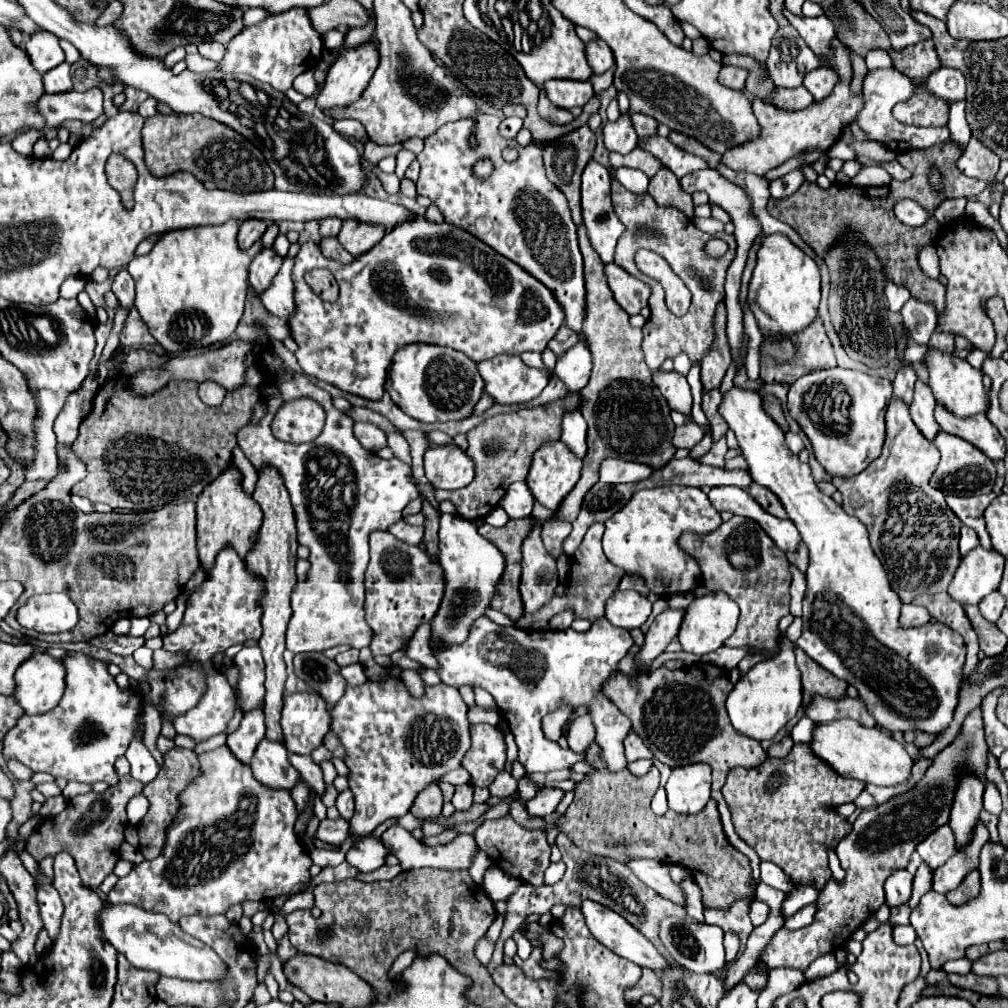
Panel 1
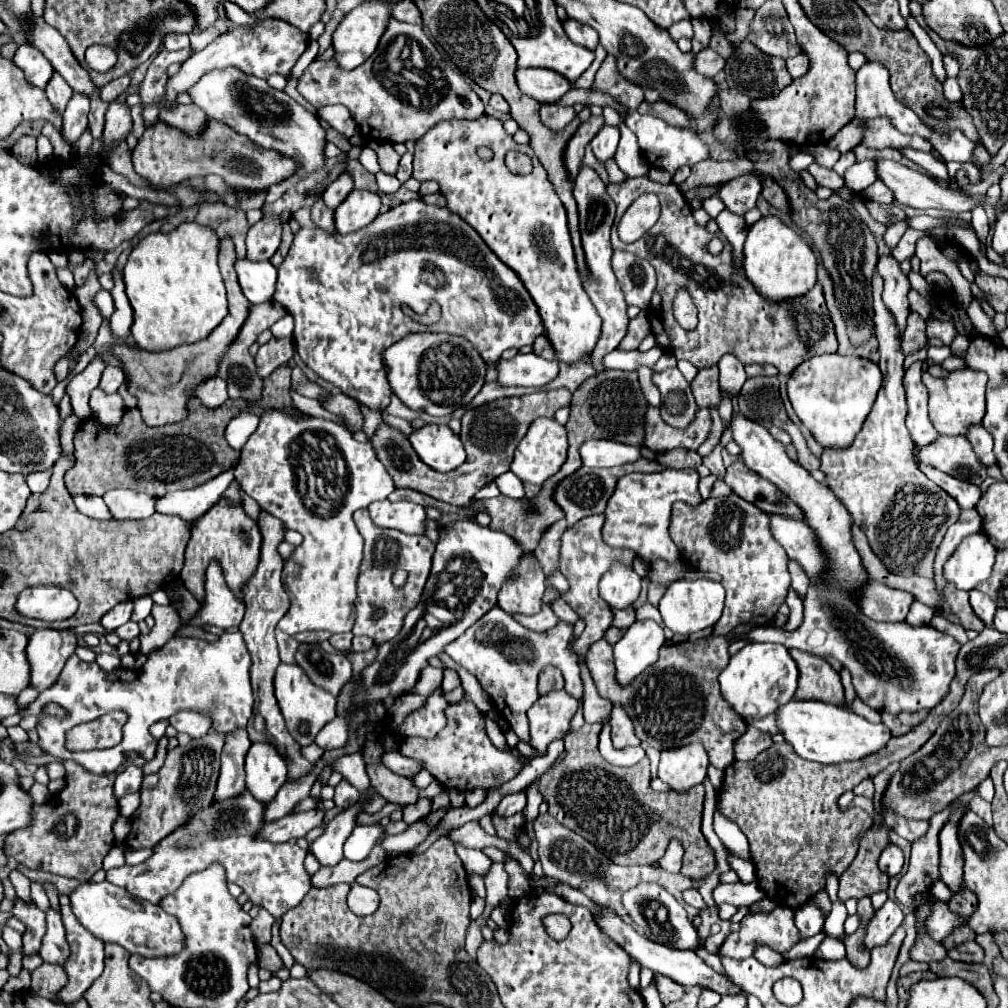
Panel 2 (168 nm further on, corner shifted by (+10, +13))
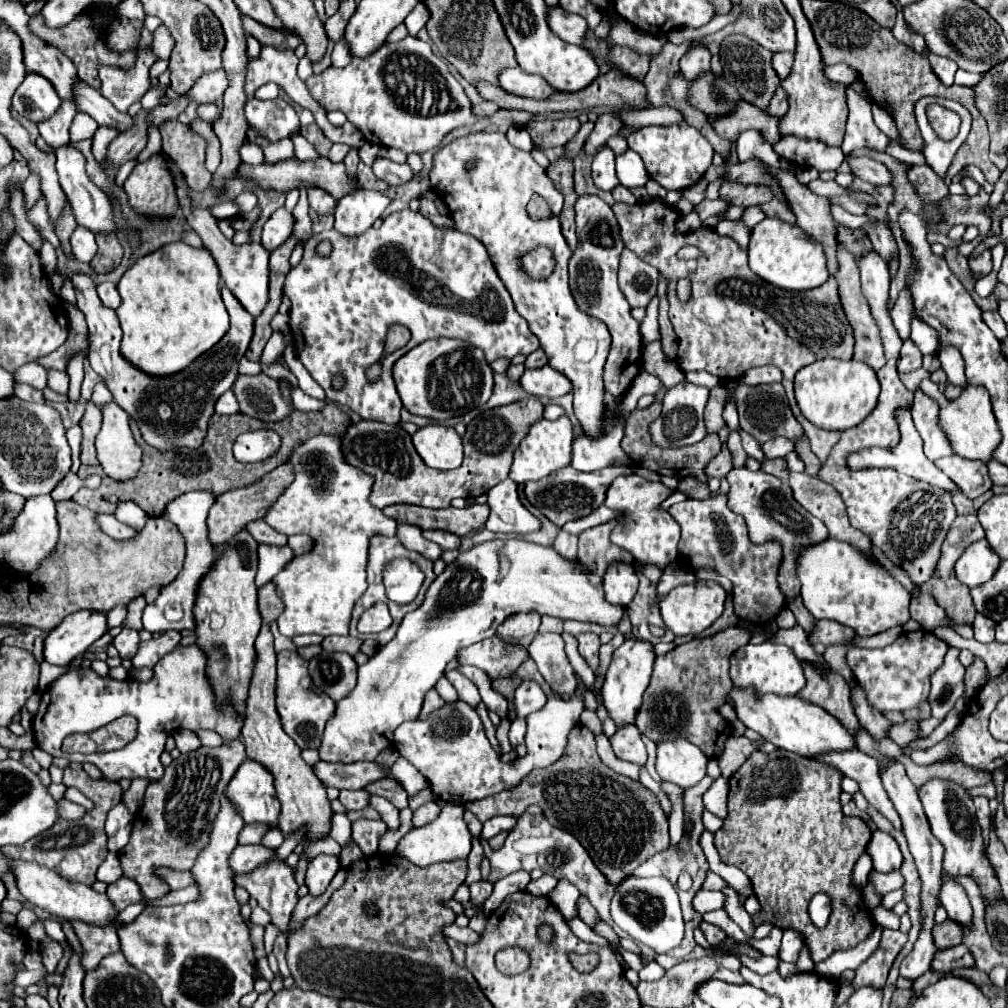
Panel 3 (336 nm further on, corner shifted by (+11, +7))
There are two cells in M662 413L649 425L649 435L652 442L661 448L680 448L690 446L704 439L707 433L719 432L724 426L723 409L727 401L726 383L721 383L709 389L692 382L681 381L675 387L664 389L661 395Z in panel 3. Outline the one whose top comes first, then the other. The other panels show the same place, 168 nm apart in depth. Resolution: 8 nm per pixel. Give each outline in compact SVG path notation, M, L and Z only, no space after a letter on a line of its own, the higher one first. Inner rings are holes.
M681 381L675 387L664 389L661 395L662 413L649 425L652 442L661 448L680 448L693 445L704 439L707 430L703 413L708 396L708 388L688 381Z
M721 383L709 389L703 418L707 433L719 432L724 426L723 409L727 401L726 383Z

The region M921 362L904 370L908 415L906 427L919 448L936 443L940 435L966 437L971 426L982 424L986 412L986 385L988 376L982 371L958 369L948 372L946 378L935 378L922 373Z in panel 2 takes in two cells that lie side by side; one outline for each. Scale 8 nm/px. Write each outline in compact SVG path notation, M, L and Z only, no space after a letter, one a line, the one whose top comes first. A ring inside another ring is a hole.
M916 362L904 370L903 386L906 391L908 415L906 427L919 448L936 443L940 434L933 427L928 416L928 389L922 382L921 362Z
M962 368L948 372L946 378L935 378L923 373L922 382L929 394L929 419L940 435L966 437L971 426L982 424L986 412L986 373Z

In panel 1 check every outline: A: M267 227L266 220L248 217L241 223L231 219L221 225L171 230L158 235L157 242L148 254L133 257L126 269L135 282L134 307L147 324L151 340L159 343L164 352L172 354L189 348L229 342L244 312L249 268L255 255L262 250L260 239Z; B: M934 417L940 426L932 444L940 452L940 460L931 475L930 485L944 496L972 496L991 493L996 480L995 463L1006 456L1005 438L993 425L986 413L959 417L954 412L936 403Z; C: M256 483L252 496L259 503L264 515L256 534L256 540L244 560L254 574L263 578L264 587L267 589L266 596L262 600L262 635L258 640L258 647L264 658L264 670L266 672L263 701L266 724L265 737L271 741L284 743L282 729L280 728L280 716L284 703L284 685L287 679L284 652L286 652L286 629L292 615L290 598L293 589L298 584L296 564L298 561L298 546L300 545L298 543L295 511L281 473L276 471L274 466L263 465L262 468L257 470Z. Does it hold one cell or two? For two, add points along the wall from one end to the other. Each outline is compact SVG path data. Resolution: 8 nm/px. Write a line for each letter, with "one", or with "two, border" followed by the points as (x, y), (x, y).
A: two, border (240, 223), (236, 240), (242, 247), (246, 248), (257, 239), (259, 240)
B: two, border (940, 431), (946, 431), (967, 439), (978, 447), (993, 463)
C: one

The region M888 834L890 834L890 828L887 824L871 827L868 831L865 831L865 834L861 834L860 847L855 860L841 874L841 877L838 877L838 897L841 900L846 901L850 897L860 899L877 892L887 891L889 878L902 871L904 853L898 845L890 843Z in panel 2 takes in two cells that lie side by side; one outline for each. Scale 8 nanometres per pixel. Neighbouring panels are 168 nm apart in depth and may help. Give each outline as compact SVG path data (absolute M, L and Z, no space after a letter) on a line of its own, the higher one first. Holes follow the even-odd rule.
M887 824L871 827L865 834L861 834L860 847L841 877L838 877L838 897L841 900L874 895L887 891L890 876L881 871L878 860L883 849L890 843L890 828Z
M889 843L887 847L883 849L881 852L881 856L878 860L878 866L880 867L881 871L884 871L885 874L893 877L897 875L901 868L903 868L904 863L904 853L902 849L898 847L898 845Z

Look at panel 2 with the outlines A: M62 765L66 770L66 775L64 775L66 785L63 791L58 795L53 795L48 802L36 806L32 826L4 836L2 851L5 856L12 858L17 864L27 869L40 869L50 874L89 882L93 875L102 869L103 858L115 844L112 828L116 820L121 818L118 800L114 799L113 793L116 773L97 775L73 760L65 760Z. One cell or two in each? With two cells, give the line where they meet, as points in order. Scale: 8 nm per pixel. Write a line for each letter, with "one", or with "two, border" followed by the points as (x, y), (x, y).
A: one

